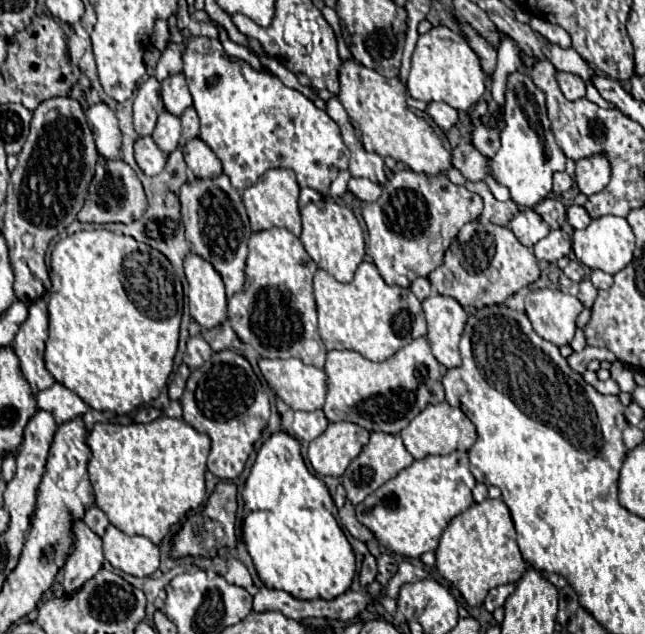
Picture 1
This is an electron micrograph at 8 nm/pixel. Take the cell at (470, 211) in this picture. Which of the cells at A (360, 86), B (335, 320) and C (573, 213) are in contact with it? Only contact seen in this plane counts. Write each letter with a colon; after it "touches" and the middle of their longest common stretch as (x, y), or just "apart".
A: touches (422, 172)
B: touches (382, 277)
C: apart

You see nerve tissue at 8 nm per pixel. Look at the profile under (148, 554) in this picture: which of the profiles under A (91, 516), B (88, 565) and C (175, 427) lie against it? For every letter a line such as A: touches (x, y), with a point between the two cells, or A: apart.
A: touches (105, 529)
B: touches (102, 550)
C: touches (134, 534)

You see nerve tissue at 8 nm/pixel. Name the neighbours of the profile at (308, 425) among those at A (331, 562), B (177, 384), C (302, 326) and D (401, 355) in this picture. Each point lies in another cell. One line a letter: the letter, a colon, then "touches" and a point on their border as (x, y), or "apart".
A: touches (295, 437)
B: apart
C: apart
D: touches (325, 415)

